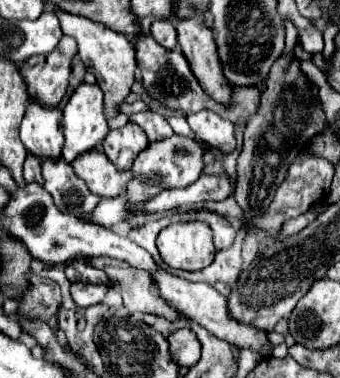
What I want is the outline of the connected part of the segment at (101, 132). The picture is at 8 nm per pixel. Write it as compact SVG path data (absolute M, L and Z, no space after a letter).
M79 85L63 109L67 163L75 161L85 151L95 149L109 133L103 105L103 91L97 85Z

